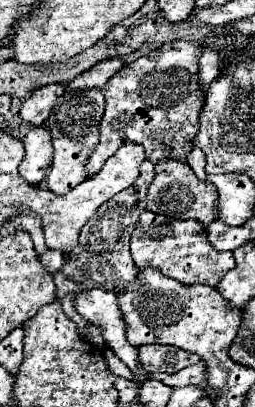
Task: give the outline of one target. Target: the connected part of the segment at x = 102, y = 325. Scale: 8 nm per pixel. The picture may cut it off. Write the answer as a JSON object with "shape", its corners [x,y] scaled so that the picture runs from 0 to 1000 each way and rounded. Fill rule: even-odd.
{"shape":[[[345,713],[306,722],[298,767],[400,811],[408,840],[510,904],[510,914],[541,914],[541,850],[518,850],[494,835],[494,791],[478,781],[463,732],[447,717]]]}

